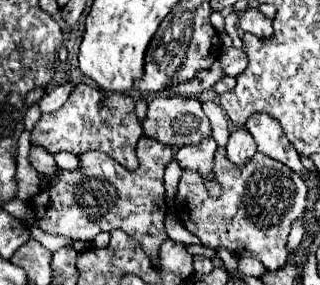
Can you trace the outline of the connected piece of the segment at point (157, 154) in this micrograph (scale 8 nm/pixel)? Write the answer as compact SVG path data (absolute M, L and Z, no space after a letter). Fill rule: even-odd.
M141 136L137 142L137 158L139 168L129 172L103 152L85 152L79 156L79 170L57 170L57 182L41 176L41 192L33 198L35 222L47 234L63 234L83 242L91 242L99 232L111 232L113 228L119 228L135 238L151 256L153 264L157 264L157 250L163 244L163 238L167 238L163 228L163 172L173 158L173 150L171 146L163 146L157 140L147 140Z

